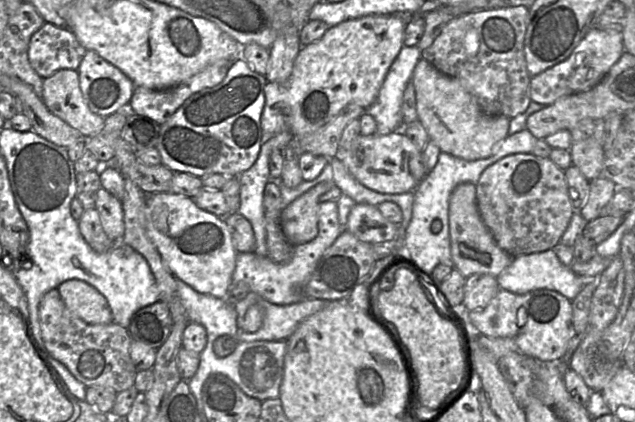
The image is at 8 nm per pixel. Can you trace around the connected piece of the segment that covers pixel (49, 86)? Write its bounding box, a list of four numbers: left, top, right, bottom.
[41,69,105,137]

